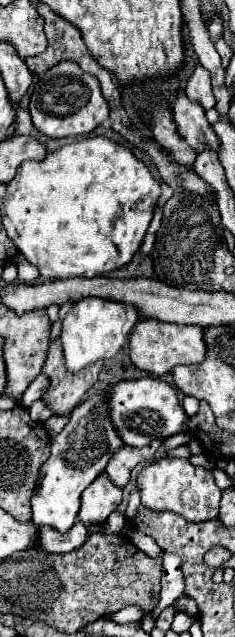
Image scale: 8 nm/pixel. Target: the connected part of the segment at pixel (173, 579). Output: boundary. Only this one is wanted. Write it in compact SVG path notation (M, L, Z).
M164 555L164 575L162 575L162 591L160 603L152 611L157 618L164 607L172 605L184 593L184 579L180 571L180 559L176 555Z

